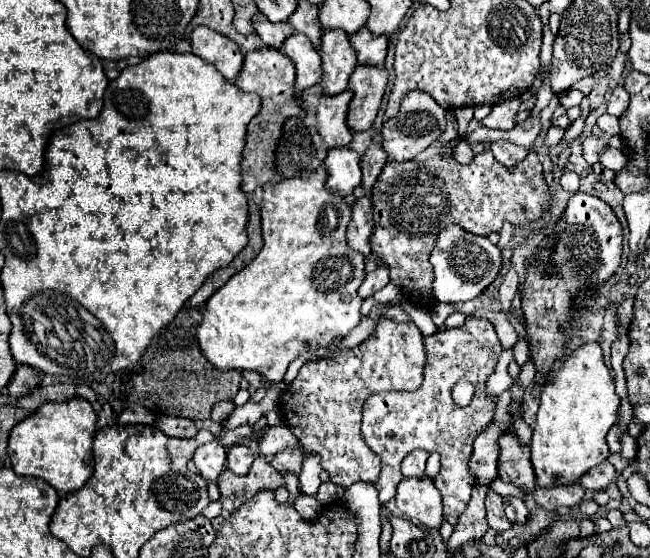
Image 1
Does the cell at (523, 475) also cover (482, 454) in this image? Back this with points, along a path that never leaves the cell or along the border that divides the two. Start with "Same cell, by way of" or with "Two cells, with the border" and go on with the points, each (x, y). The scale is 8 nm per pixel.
Two cells, with the border (498, 477), (497, 465), (499, 458), (499, 446), (497, 445), (497, 439), (502, 435), (502, 432), (506, 430), (508, 426)

